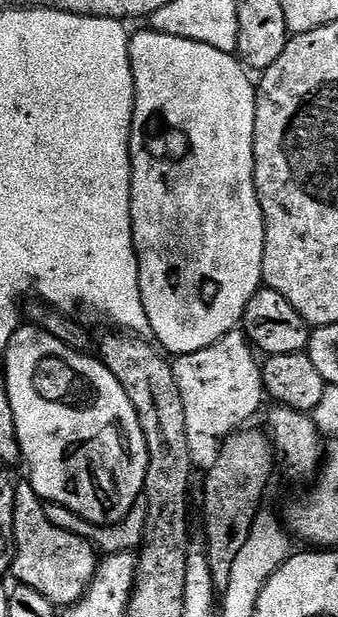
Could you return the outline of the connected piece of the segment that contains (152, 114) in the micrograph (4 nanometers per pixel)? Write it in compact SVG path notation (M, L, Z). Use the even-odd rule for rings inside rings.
M149 27L143 29L143 33L135 32L130 39L130 62L134 76L134 118L130 132L132 235L134 249L138 253L140 295L144 303L144 311L148 315L148 323L154 332L153 340L167 354L179 355L202 351L210 344L216 343L222 336L237 330L241 326L242 316L252 295L256 295L264 285L262 268L264 267L266 228L254 182L254 128L258 94L255 82L253 80L250 82L251 74L235 54L216 51L216 47L208 47L208 43L196 43L192 39L176 39L176 35L164 35Z

